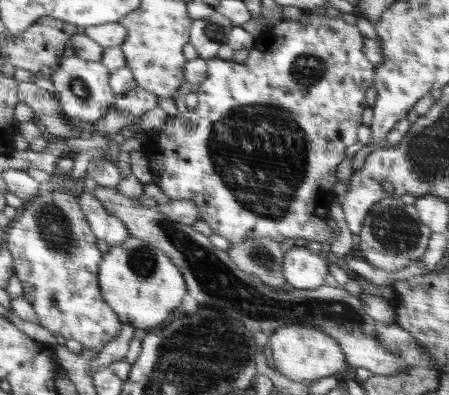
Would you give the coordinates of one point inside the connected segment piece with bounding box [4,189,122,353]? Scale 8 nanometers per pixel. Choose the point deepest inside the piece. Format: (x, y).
(55, 255)

